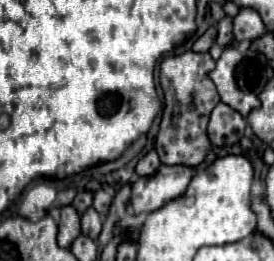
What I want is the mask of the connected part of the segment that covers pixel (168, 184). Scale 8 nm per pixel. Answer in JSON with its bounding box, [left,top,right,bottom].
[131,164,197,214]

